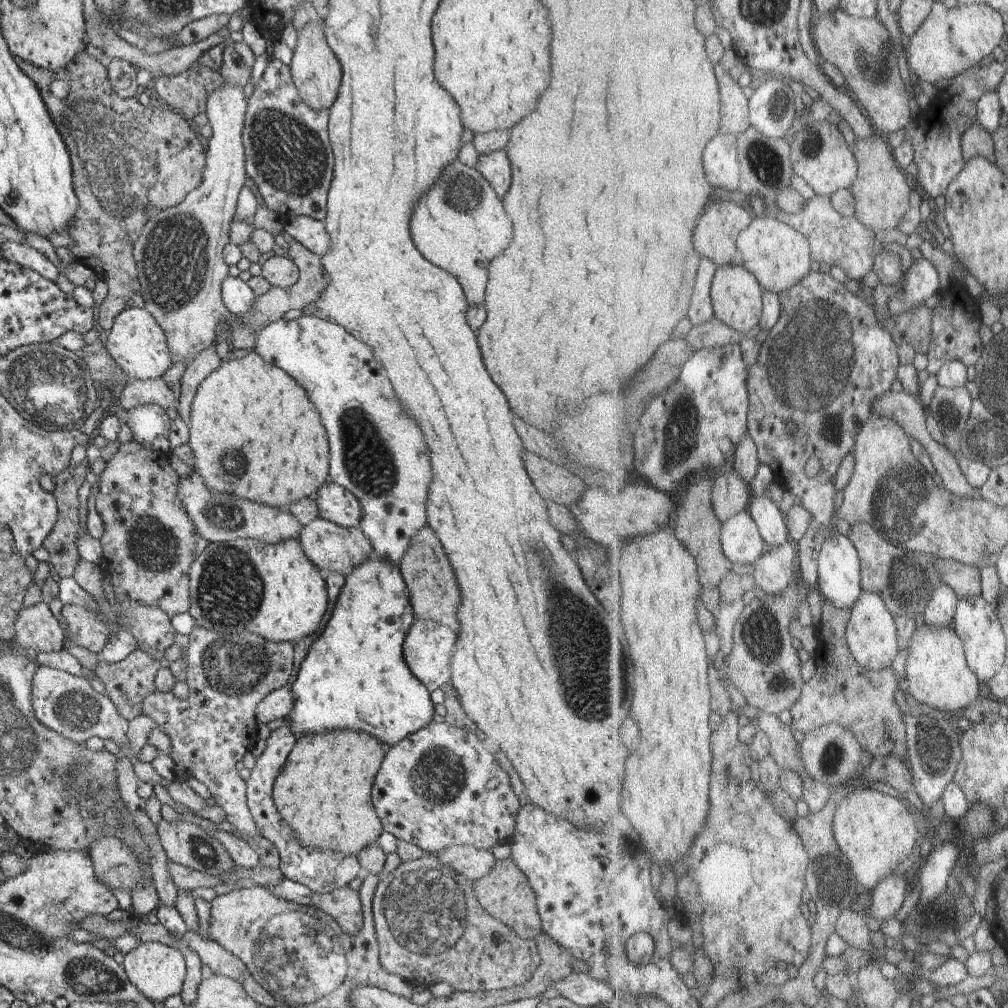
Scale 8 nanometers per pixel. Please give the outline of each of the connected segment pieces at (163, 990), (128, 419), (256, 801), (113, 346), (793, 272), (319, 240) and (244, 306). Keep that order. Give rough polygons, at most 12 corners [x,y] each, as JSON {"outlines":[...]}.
{"outlines":[[[159,942],[136,945],[123,967],[153,1001],[180,994],[184,955]],[[158,405],[128,410],[134,441],[170,450],[171,421]],[[286,723],[270,733],[246,782],[259,834],[282,874],[325,895],[348,887],[358,856],[300,844],[273,784],[294,748]],[[125,308],[107,352],[130,380],[174,366],[167,336],[147,308]],[[760,217],[739,240],[768,291],[800,284],[813,245],[779,218]],[[296,215],[283,228],[321,257],[329,249],[325,223]],[[240,277],[221,284],[224,304],[237,322],[254,308],[254,292]]]}

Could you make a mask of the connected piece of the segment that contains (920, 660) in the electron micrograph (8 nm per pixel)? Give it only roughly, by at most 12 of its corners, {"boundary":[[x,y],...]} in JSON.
{"boundary":[[920,627],[910,695],[946,712],[968,710],[982,682],[952,627]]}

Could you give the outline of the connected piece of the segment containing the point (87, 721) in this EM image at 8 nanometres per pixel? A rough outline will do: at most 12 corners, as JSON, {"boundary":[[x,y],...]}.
{"boundary":[[38,666],[40,724],[129,744],[129,720],[85,677]]}

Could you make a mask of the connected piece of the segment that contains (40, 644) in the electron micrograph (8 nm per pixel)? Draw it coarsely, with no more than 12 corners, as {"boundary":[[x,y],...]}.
{"boundary":[[48,604],[19,612],[17,650],[63,650],[62,628]]}

